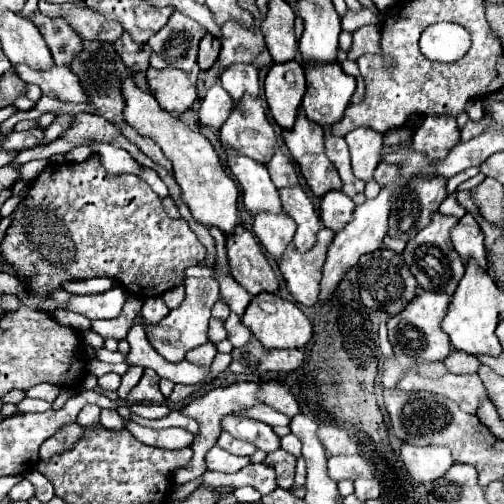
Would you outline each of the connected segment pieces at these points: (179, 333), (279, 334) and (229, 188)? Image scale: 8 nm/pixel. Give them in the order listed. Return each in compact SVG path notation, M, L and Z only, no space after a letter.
M188 278L186 280L186 298L180 308L170 310L166 318L162 318L158 324L150 326L142 320L142 326L146 330L146 338L152 344L152 348L164 356L168 362L180 362L184 360L186 352L204 344L208 340L208 320L210 320L210 310L218 302L218 282L214 278Z
M260 292L252 298L252 304L248 304L246 312L242 314L242 324L246 324L246 328L266 348L302 348L312 338L312 324L304 316L304 312L296 304L268 292Z
M132 76L124 78L122 96L126 102L124 120L132 128L136 128L138 134L152 138L160 146L164 156L172 162L174 178L176 178L178 186L182 188L182 200L192 210L192 216L204 226L216 226L222 232L232 234L232 230L238 224L238 214L236 214L238 188L236 188L234 180L224 172L220 158L218 158L214 146L210 144L210 140L204 138L200 132L194 132L192 128L188 128L184 122L178 120L178 116L164 112L152 94L140 90L134 84Z

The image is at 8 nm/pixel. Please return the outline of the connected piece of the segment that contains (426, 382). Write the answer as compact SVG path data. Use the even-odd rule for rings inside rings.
M408 372L404 380L398 384L402 390L426 390L436 392L442 396L448 396L454 400L464 412L474 414L484 400L488 400L488 392L480 380L478 374L474 376L458 376L458 374L446 374L438 380L418 376L418 372Z

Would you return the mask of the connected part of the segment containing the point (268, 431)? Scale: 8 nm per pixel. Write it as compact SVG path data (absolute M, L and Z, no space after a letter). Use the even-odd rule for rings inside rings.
M230 414L222 418L222 430L232 434L234 438L242 438L246 442L256 444L264 452L274 452L280 448L280 438L274 434L274 430L258 420Z

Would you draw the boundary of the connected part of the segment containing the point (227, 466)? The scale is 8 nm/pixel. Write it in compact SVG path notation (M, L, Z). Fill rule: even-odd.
M214 446L208 454L206 454L206 466L208 470L218 470L218 472L226 472L226 474L232 474L232 472L238 472L242 470L244 466L250 464L250 458L248 456L234 456L218 446Z

